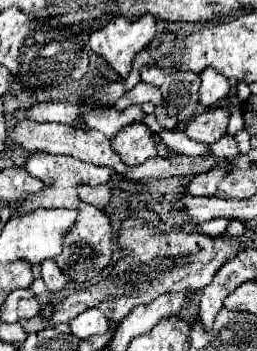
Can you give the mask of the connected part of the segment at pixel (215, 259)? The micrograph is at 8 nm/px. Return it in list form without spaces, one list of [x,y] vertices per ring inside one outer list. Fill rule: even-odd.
[[[127,218],[119,232],[119,250],[117,250],[117,264],[111,270],[111,276],[103,282],[83,288],[79,292],[69,294],[53,312],[51,318],[27,318],[19,320],[21,328],[29,332],[43,330],[45,326],[57,326],[61,322],[69,322],[87,308],[101,310],[111,322],[123,320],[135,306],[149,304],[153,298],[171,292],[185,292],[185,290],[201,290],[205,288],[215,272],[233,258],[241,246],[233,246],[223,238],[211,238],[205,234],[185,234],[185,232],[171,232],[161,234],[157,226],[141,220],[141,218]]]

